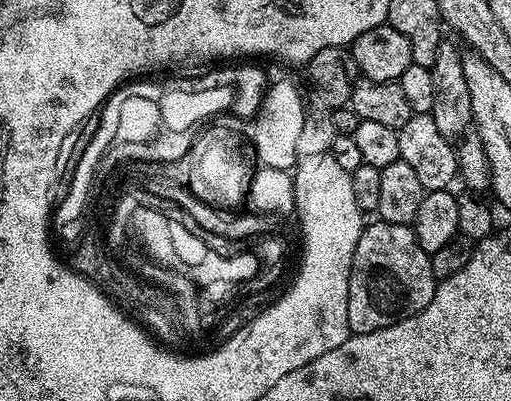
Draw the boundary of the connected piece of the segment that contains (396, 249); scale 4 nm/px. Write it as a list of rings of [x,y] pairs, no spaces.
[[[368,222],[357,241],[349,277],[349,325],[354,334],[373,333],[402,319],[413,317],[433,301],[437,280],[431,268],[431,256],[417,241],[414,230],[405,223]]]

